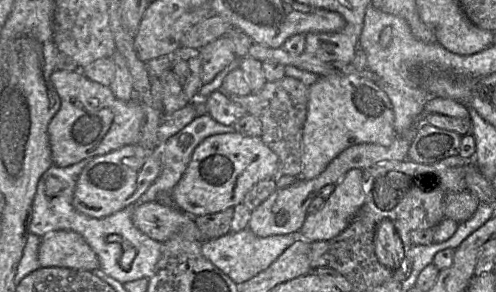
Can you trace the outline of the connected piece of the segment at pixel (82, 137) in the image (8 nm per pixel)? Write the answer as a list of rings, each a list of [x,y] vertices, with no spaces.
[[[56,69],[51,75],[51,81],[61,99],[61,106],[48,125],[53,165],[67,167],[83,159],[107,154],[125,145],[138,144],[143,108],[142,103],[136,98],[130,101],[116,98],[109,86],[90,80],[81,70]]]

